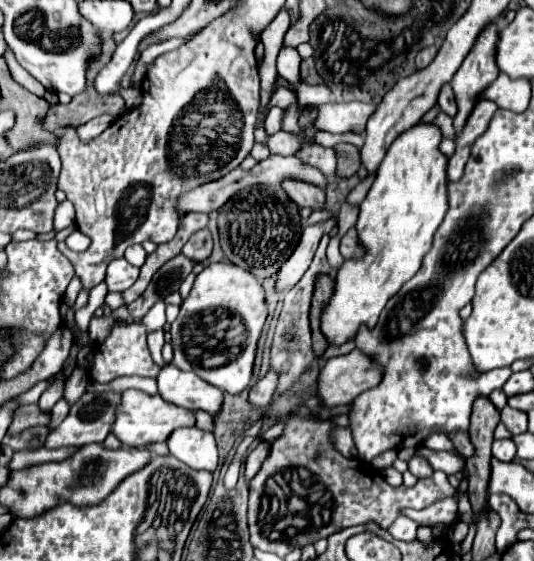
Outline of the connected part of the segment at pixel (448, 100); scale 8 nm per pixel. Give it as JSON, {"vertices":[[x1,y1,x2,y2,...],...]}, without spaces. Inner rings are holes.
{"vertices":[[445,85,443,89,443,99,439,99,439,105,441,105,441,111,447,113,449,117,455,117,457,115,457,105,455,105,455,93,451,89,451,85]]}

